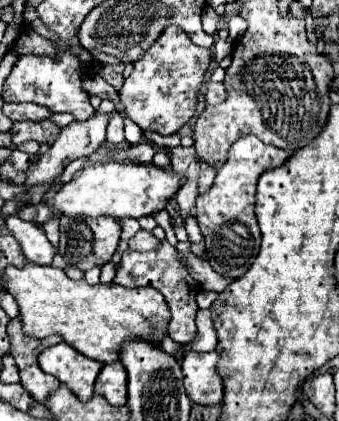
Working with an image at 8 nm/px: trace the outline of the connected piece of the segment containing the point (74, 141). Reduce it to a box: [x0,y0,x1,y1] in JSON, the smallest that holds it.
[27,114,111,188]

